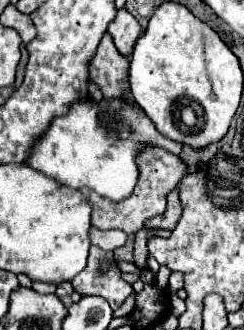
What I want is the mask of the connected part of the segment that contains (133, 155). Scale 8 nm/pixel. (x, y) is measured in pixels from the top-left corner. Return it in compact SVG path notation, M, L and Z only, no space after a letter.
M81 98L75 102L75 106L69 108L65 116L57 116L51 120L49 128L37 138L33 144L25 164L31 166L33 170L53 178L59 184L65 184L69 188L89 188L97 192L103 198L109 198L113 202L121 202L131 196L137 180L139 180L139 168L137 168L137 156L145 148L163 148L171 154L181 154L183 144L165 138L163 134L157 132L155 124L147 118L147 114L133 102L111 98L111 100L101 100L95 102L93 98Z

